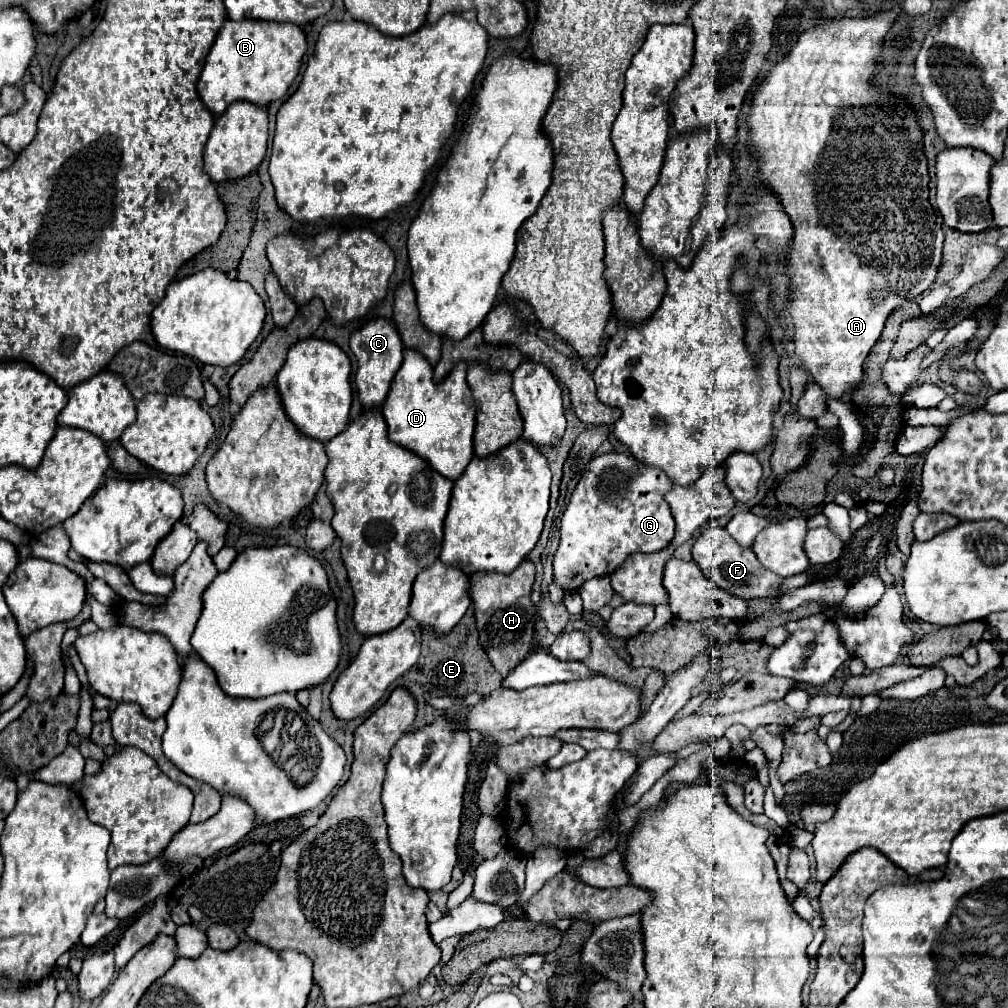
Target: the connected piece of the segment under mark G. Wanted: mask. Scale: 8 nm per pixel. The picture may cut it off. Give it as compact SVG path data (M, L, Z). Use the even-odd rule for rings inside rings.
M607 452L595 456L579 480L563 516L561 516L561 542L555 552L553 568L555 580L563 590L577 590L585 580L613 574L629 554L635 552L657 552L665 548L673 540L675 520L669 512L669 504L665 502L665 492L669 492L673 482L669 476L653 466L641 464L631 454L621 452Z

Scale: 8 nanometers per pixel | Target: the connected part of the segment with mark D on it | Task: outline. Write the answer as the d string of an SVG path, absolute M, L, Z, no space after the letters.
M403 350L403 364L397 370L391 390L381 406L387 422L389 440L421 454L439 474L457 480L473 458L475 402L465 382L467 368L457 368L453 376L445 376L441 384L433 380L433 366L421 352Z

